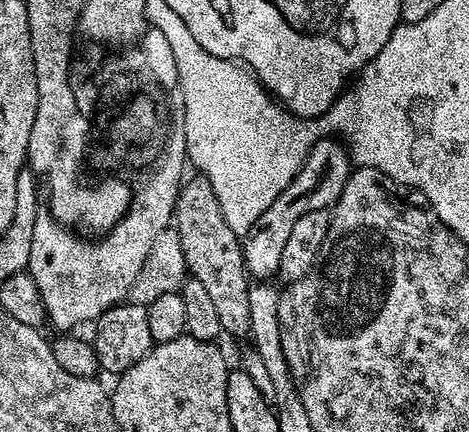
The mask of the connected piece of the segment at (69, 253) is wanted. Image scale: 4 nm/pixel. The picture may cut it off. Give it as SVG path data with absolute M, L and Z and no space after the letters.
M140 192L140 196L136 196L136 212L132 212L132 216L128 216L128 220L120 224L120 228L110 229L95 242L77 234L69 225L61 224L47 207L37 207L34 239L30 242L30 258L26 271L32 275L34 282L38 282L47 323L60 328L56 330L76 330L79 329L76 328L79 324L91 325L103 312L121 303L134 286L146 262L146 254L150 254L150 246L154 246L158 234L162 234L162 230L173 223L175 204L172 192Z

